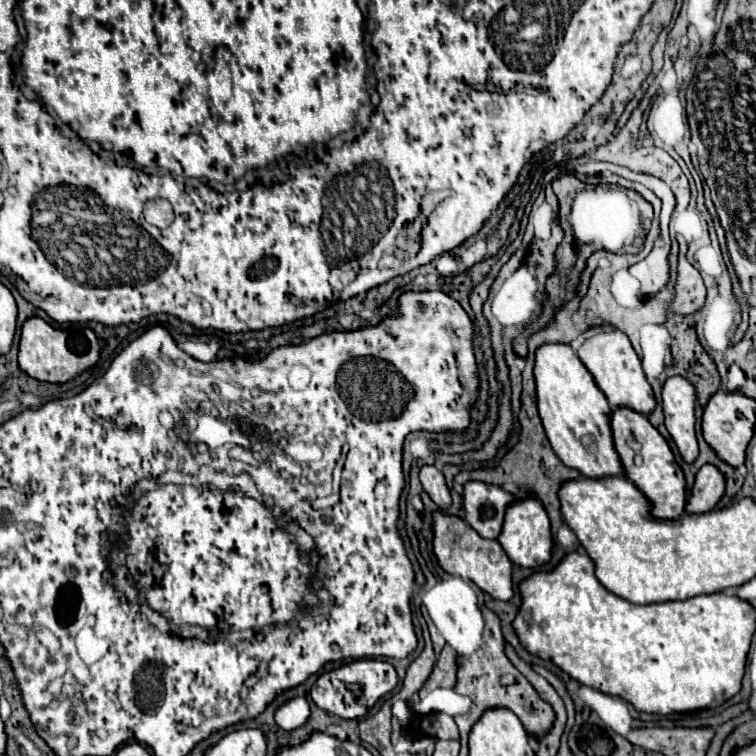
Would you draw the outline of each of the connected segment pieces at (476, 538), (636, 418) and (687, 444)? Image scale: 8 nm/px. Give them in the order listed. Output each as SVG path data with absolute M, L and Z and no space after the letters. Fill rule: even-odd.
M434 513L434 553L440 561L440 567L462 579L476 583L482 591L498 601L510 601L514 597L512 589L512 561L504 553L498 541L480 537L466 521L460 517L450 517L448 513ZM468 539L468 543L466 543Z
M624 407L612 411L612 433L626 477L634 481L636 487L648 497L652 503L652 515L658 519L678 519L686 507L686 479L668 441L650 425L644 415Z
M670 377L664 383L664 423L686 463L692 463L698 457L698 441L694 429L696 399L696 387L686 377Z

